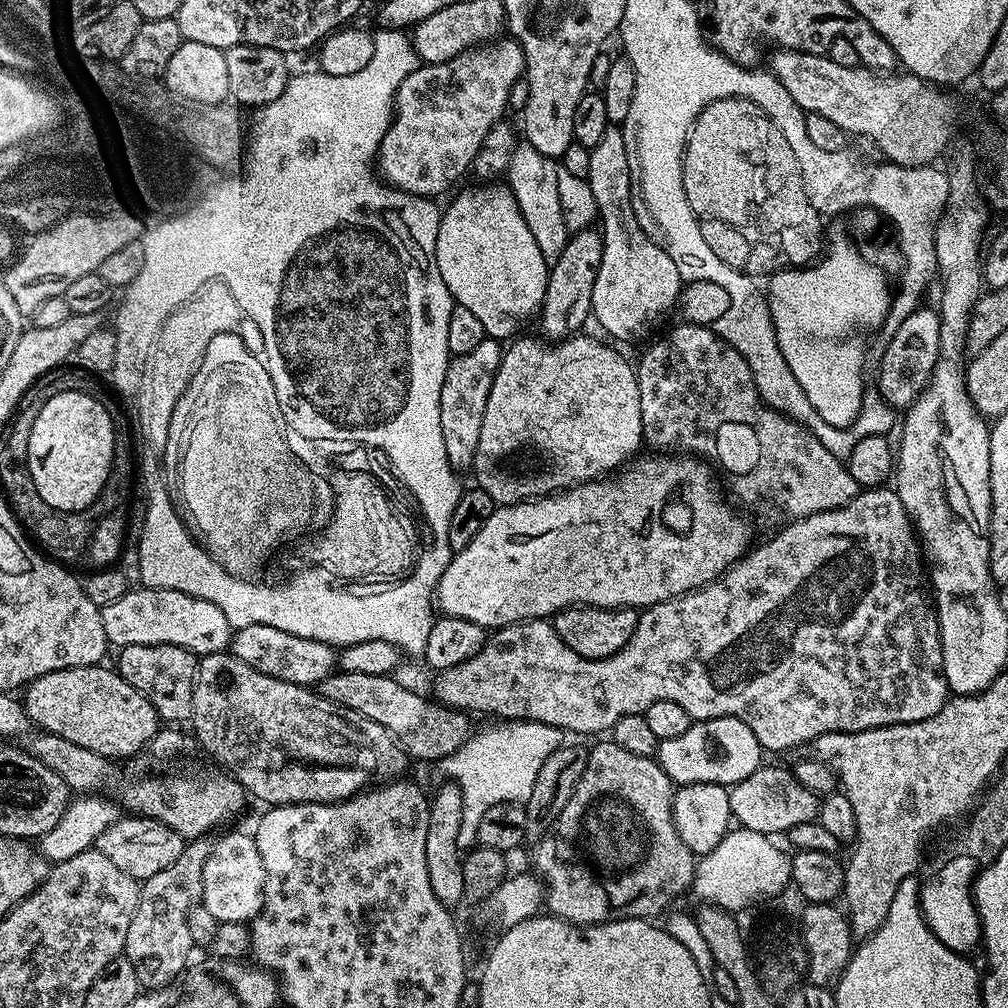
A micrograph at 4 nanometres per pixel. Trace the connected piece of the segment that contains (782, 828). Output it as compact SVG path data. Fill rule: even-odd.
M761 766L750 778L742 778L742 782L731 785L728 797L732 820L740 828L758 831L766 837L771 837L772 832L786 834L794 826L802 826L802 822L816 820L820 814L821 797L802 786L788 768Z

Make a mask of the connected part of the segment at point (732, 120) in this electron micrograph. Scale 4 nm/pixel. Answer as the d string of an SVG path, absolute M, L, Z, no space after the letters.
M731 96L710 102L710 106L701 110L700 119L693 122L691 130L688 131L688 141L684 147L682 186L686 190L690 210L694 210L694 218L702 230L702 238L706 238L710 250L714 250L714 254L718 254L718 258L722 258L722 262L726 262L726 266L730 266L735 272L742 272L745 276L753 278L759 278L759 276L768 278L775 273L783 272L786 268L803 268L811 265L821 255L820 223L822 223L822 217L814 210L814 206L810 206L810 198L806 198L806 190L802 182L800 167L794 158L794 150L790 150L790 142L786 142L784 131L754 102Z

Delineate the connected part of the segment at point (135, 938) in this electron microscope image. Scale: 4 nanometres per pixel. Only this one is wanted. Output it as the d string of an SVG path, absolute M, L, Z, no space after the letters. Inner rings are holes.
M208 838L187 841L177 860L140 884L138 910L134 910L123 955L134 962L141 989L169 987L173 983L171 980L180 971L183 973L193 959L194 945L190 938L188 914L202 901L202 866L206 866L212 845L213 841Z

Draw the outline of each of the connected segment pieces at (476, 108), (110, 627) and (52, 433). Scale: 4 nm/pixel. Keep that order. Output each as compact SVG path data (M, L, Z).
M515 38L497 39L455 56L441 64L418 66L396 91L396 107L392 124L378 153L378 172L387 183L411 196L437 198L469 175L474 158L490 130L501 123L503 112L509 111L508 99L514 82L525 75L524 48Z
M136 586L112 604L103 605L100 617L109 645L117 649L126 646L182 646L198 658L229 651L234 631L226 614L222 614L214 602L206 602L206 598L191 596L182 590Z
M53 391L30 426L28 465L38 494L49 506L84 512L105 489L114 458L115 430L111 415L91 392Z

